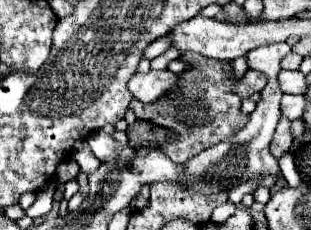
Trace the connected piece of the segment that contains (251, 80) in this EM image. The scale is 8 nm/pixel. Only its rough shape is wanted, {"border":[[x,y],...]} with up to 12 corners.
{"border":[[254,70],[242,76],[236,92],[248,98],[266,86],[264,74]]}

